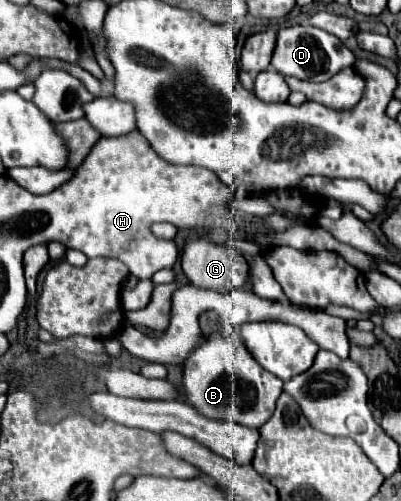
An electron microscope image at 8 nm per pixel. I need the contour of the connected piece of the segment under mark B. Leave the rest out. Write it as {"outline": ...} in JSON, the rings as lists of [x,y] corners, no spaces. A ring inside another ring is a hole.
{"outline":[[[240,332],[230,338],[220,334],[210,336],[202,346],[198,346],[184,362],[184,378],[180,396],[198,414],[212,420],[234,420],[248,428],[260,428],[274,412],[276,400],[282,394],[282,380],[274,374],[262,370],[250,352],[242,346]]]}

